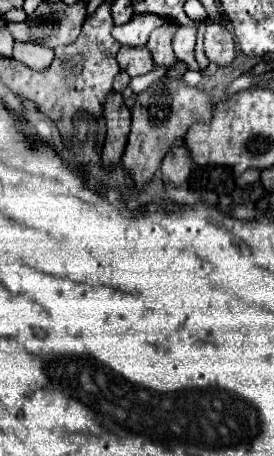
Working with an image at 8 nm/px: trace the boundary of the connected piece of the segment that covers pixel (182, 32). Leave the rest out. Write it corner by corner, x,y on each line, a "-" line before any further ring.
198,22
194,26
180,26
174,36
174,54
176,60
182,60
188,64
190,70
198,70
198,64
194,60
194,44
198,34

